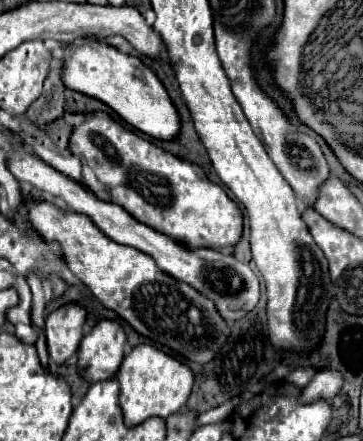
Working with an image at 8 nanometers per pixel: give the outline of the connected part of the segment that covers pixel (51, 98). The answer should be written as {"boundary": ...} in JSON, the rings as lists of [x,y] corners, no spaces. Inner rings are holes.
{"boundary":[[[55,64],[45,80],[43,94],[35,100],[35,104],[25,112],[25,116],[33,124],[47,124],[63,114],[63,104],[65,104],[65,84],[63,84],[63,74],[61,74],[61,64]]]}

